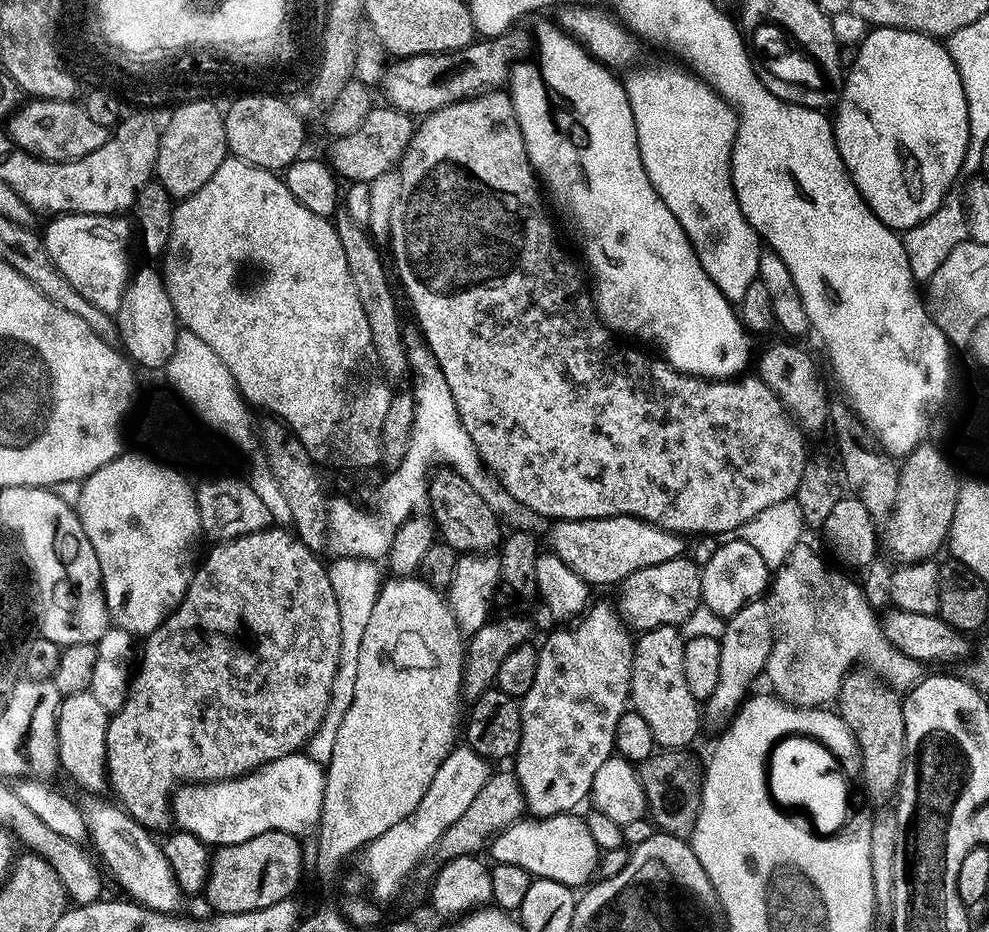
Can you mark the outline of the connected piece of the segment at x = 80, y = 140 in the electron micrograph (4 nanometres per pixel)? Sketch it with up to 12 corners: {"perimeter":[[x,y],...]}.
{"perimeter":[[29,99],[9,138],[54,162],[86,158],[110,130],[76,100]]}

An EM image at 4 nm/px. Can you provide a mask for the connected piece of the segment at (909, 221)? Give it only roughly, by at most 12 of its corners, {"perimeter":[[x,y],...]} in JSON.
{"perimeter":[[876,26],[834,115],[872,213],[907,230],[964,167],[947,47]]}

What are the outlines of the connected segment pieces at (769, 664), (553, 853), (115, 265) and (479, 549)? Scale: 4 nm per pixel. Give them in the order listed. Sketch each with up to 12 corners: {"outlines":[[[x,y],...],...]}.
{"outlines":[[[863,587],[766,596],[764,676],[785,703],[831,703],[857,662],[897,692],[919,661],[886,638]],[[576,814],[521,818],[491,838],[491,859],[570,889],[597,871]],[[119,215],[47,221],[60,273],[98,310],[119,310],[134,232]],[[456,471],[431,475],[428,508],[456,553],[488,554],[501,521]]]}

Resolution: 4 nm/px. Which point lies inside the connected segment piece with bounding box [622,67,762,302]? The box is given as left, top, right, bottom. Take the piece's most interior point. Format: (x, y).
(685, 130)

